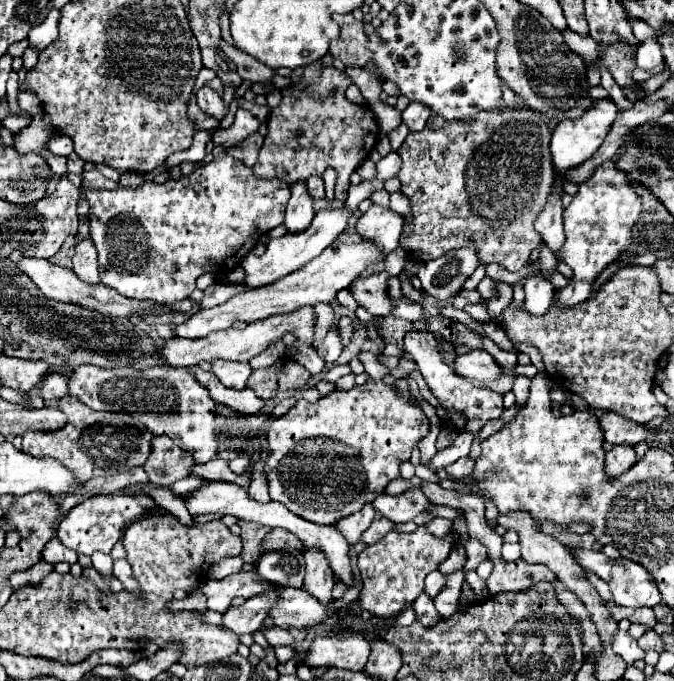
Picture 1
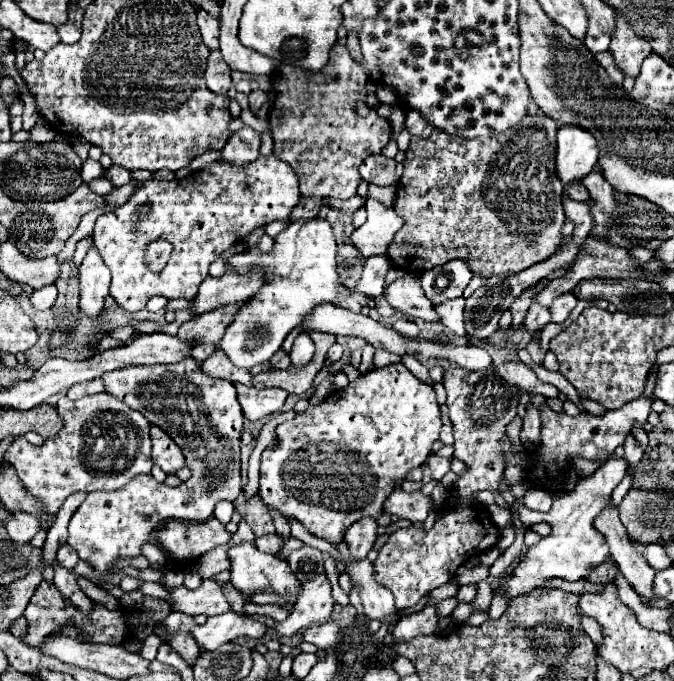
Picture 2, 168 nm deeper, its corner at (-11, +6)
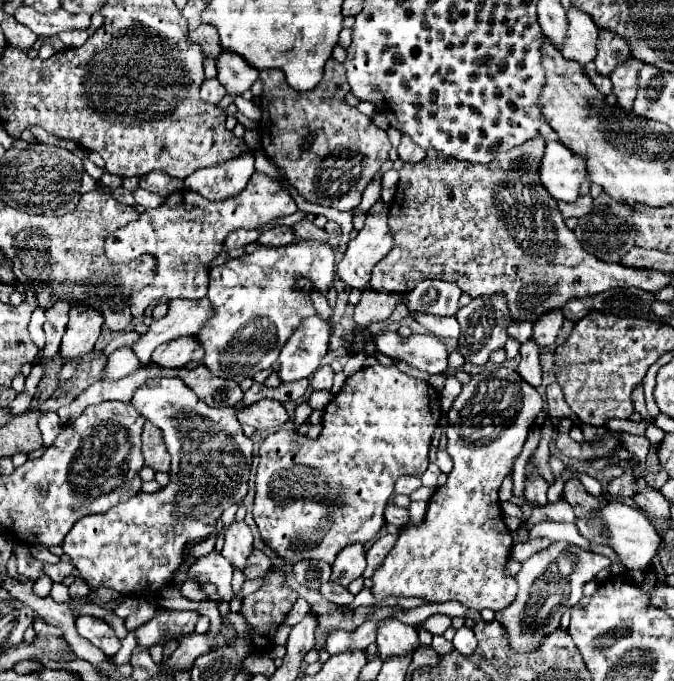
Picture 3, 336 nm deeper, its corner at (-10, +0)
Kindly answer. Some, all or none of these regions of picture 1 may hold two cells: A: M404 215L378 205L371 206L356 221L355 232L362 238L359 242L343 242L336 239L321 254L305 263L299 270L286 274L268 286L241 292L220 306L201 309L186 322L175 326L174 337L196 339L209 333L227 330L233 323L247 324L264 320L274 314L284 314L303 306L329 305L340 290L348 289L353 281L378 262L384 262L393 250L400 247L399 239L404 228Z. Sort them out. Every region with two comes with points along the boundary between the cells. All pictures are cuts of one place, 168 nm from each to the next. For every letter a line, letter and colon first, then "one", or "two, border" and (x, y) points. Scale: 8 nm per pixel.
A: two, border (362, 239), (370, 240), (387, 255)

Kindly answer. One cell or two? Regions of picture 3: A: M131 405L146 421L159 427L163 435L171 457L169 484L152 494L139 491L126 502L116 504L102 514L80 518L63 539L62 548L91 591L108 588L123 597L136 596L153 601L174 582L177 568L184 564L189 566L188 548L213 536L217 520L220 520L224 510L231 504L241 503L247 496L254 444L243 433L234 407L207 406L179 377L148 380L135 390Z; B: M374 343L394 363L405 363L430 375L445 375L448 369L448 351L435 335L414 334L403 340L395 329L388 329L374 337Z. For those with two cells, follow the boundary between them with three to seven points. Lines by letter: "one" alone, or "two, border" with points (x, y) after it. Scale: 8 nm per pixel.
A: one
B: one

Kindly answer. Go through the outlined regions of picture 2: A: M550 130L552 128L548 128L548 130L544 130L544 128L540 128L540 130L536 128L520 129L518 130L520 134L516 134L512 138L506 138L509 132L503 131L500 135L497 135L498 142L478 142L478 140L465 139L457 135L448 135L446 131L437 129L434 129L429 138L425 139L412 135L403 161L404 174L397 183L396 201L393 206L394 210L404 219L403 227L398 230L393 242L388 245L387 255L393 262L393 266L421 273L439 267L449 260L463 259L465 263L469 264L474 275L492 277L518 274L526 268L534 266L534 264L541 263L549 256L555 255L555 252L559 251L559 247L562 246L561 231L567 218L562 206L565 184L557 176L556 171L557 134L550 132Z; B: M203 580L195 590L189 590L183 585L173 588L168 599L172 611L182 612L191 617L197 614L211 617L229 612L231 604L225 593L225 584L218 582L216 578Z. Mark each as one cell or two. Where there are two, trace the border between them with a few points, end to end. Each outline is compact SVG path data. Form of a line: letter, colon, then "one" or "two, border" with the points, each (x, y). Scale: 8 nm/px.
A: one
B: one

